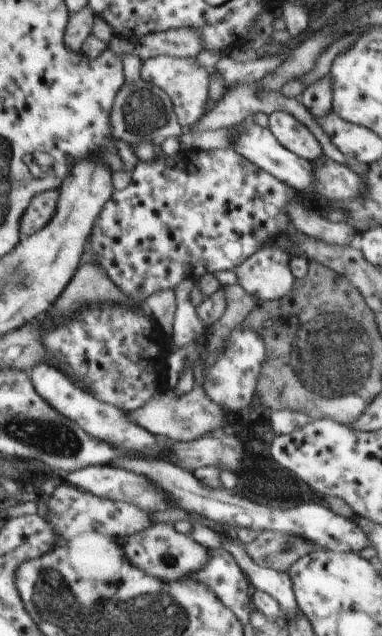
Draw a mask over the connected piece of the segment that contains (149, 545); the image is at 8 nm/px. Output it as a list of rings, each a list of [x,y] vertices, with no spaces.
[[[160,522],[150,529],[135,533],[121,540],[123,550],[130,557],[130,562],[143,569],[148,575],[163,580],[182,580],[204,567],[211,558],[209,548],[196,543],[188,534],[181,534],[174,530],[172,524]]]

